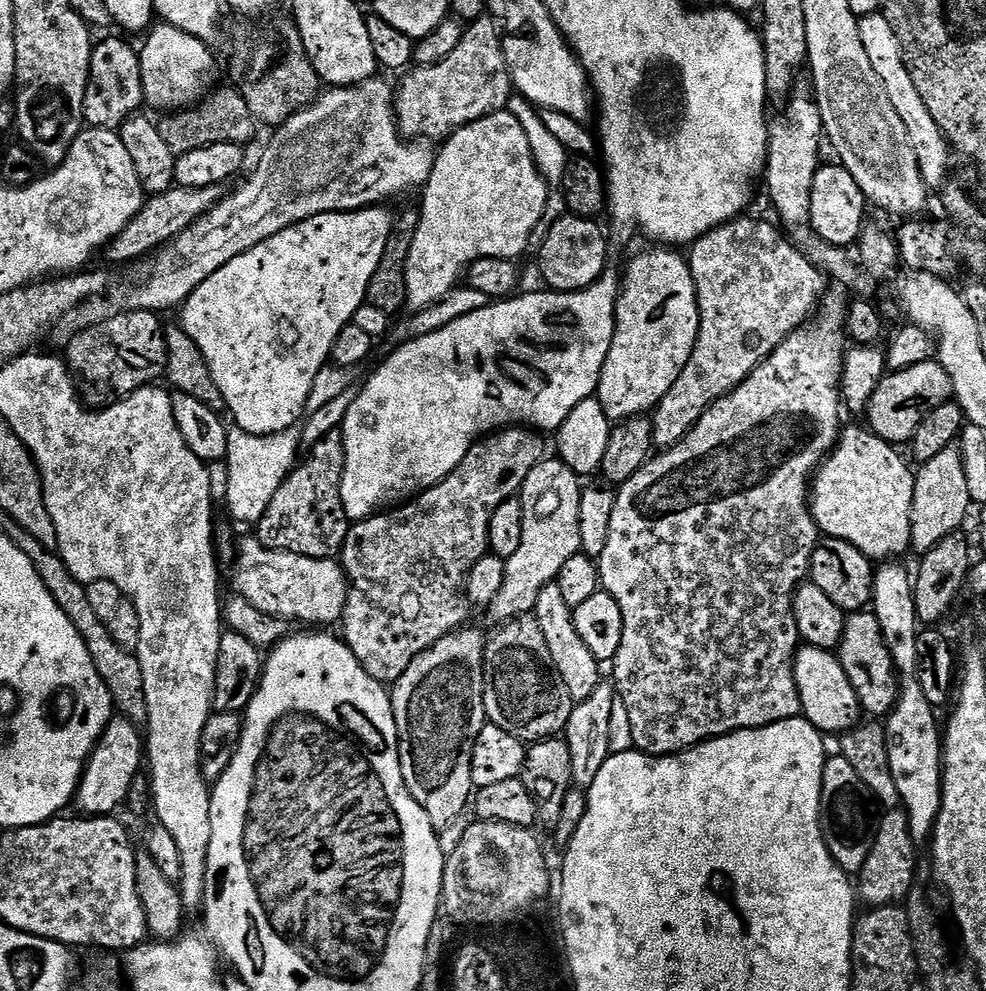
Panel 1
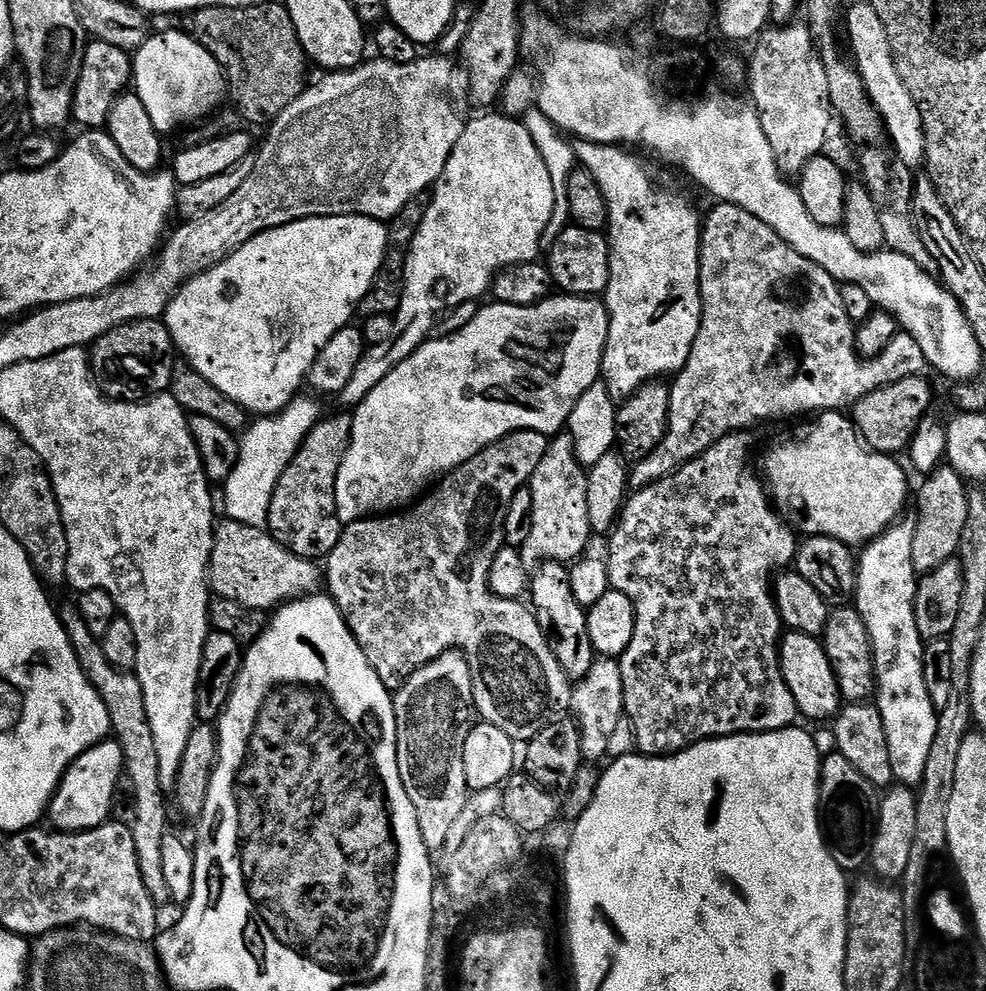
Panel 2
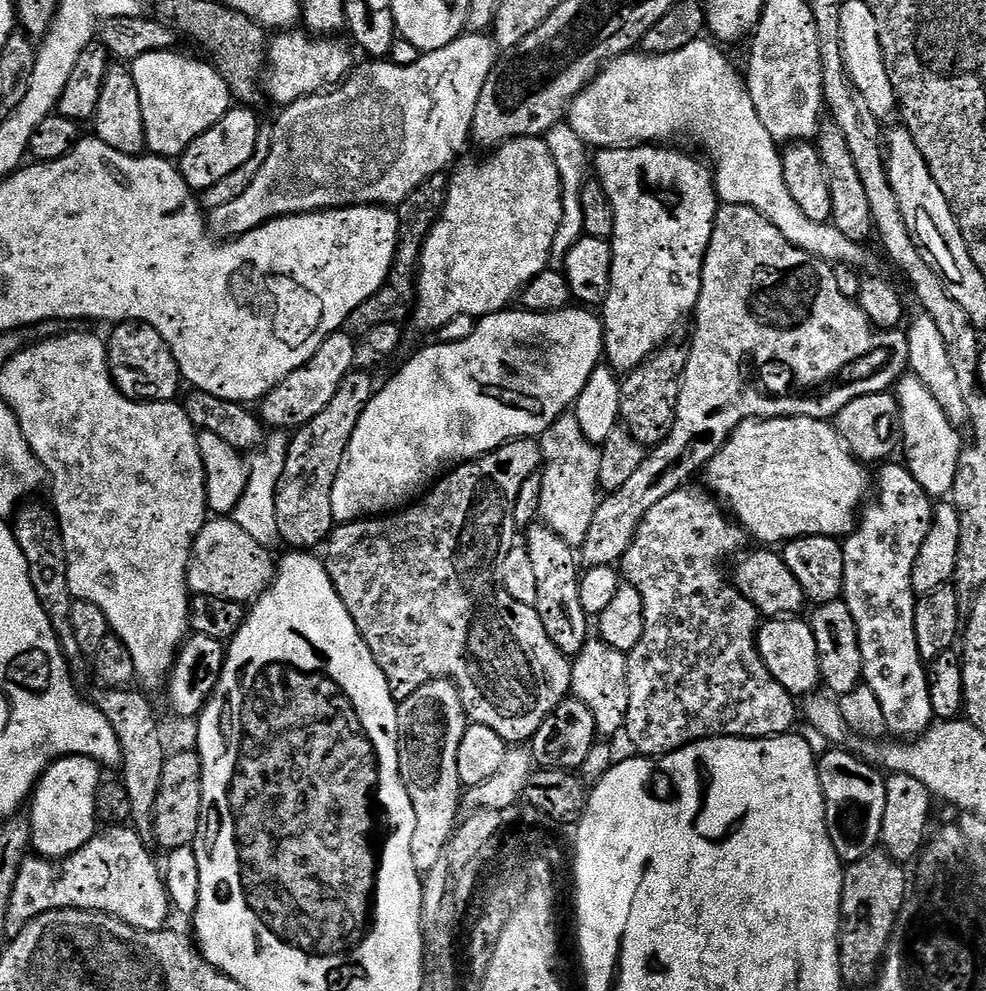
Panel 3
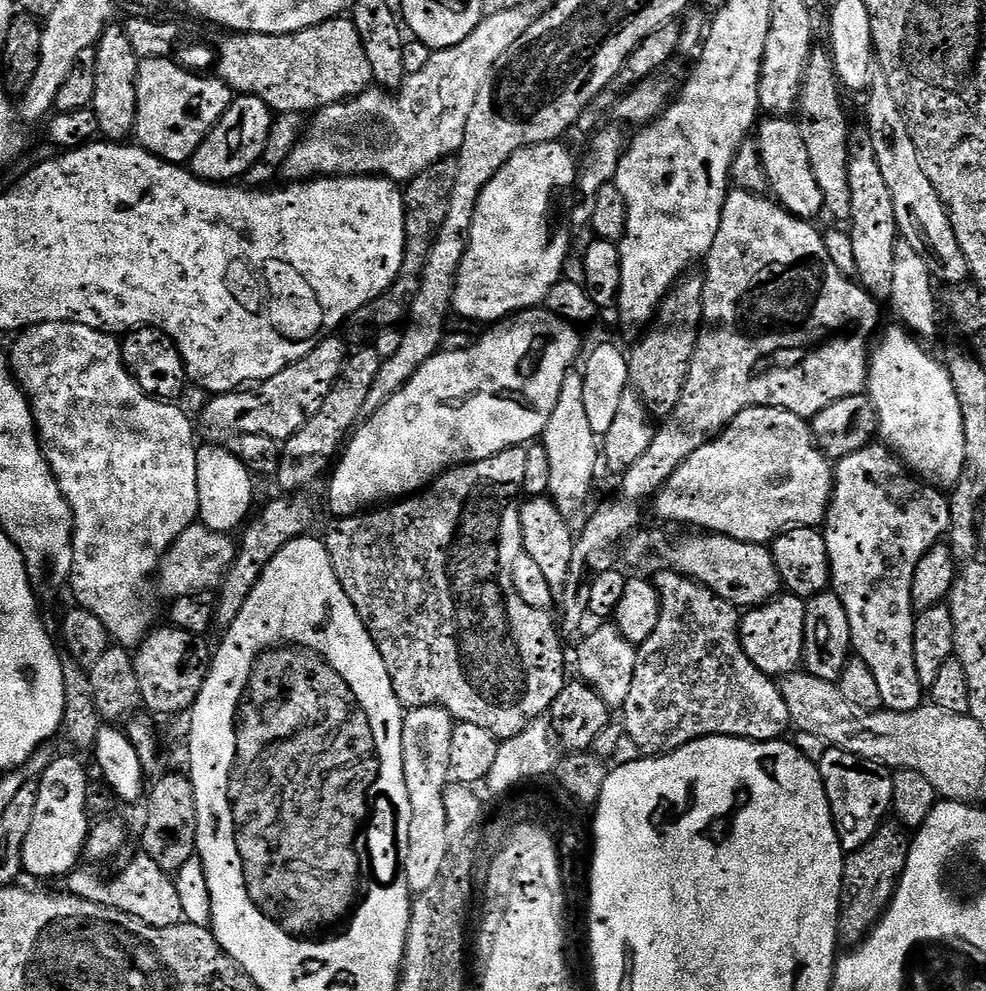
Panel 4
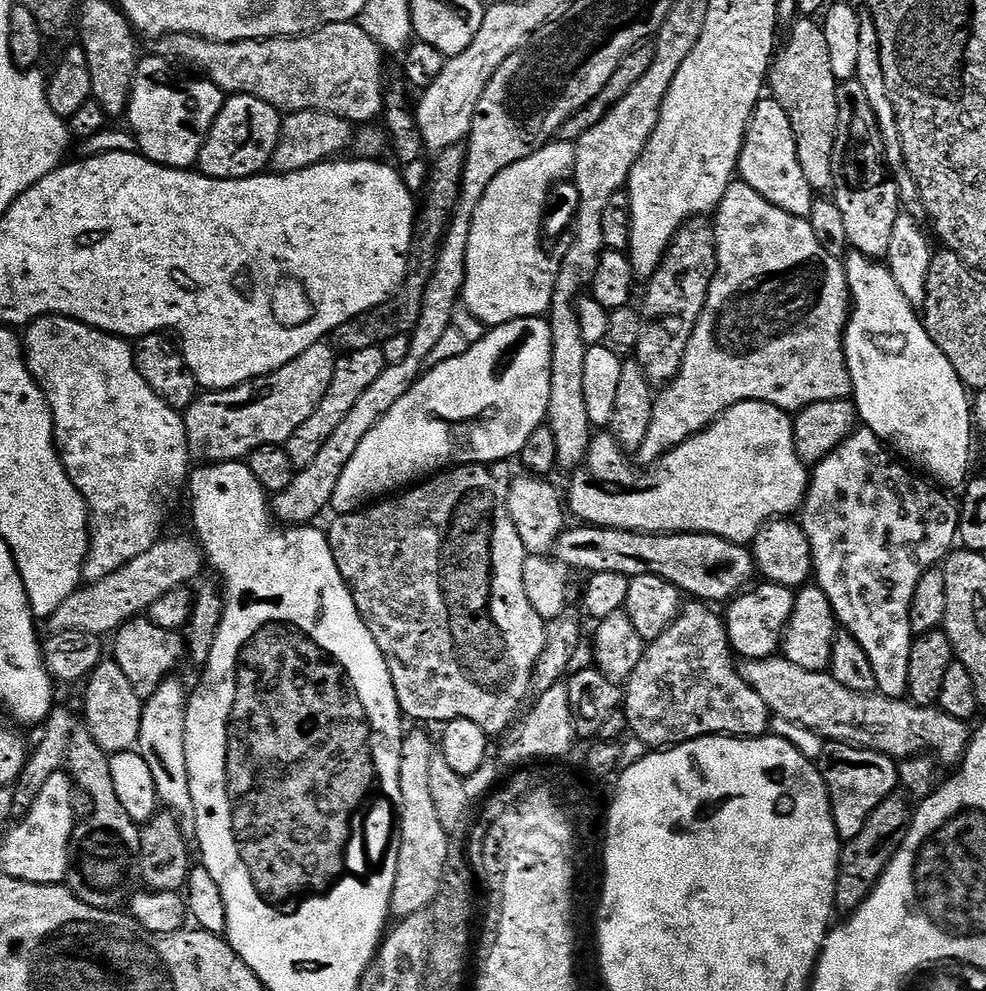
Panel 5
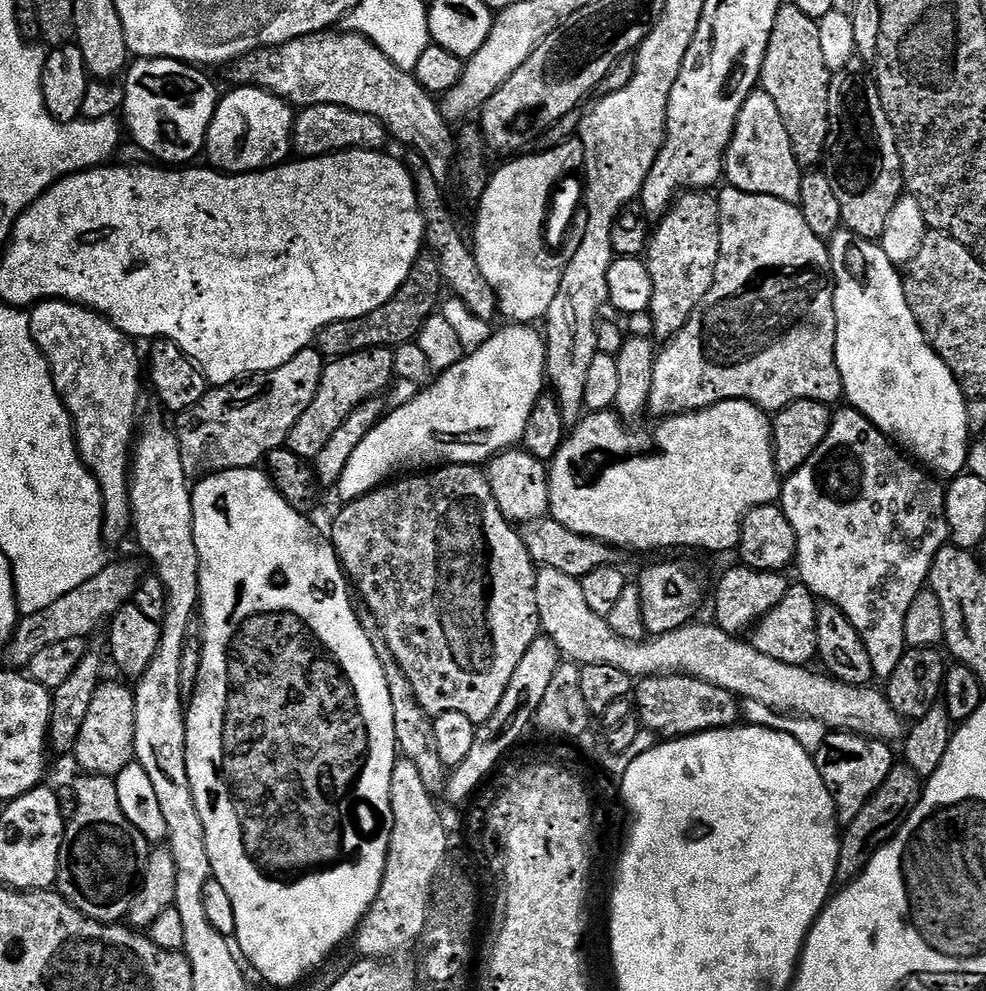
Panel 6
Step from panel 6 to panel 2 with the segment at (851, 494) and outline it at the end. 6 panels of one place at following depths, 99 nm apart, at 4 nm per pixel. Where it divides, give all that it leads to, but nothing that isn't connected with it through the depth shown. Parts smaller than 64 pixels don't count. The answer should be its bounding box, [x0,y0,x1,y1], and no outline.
[854,518,938,789]

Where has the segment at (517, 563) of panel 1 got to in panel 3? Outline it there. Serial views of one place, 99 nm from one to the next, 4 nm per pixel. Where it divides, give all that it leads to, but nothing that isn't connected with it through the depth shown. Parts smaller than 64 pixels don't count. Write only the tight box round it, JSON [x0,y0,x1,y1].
[538,414,602,546]

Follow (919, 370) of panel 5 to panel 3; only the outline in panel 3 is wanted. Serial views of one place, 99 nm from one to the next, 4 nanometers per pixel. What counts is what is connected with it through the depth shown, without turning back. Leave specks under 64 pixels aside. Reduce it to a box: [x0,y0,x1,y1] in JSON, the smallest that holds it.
[898,374,962,498]

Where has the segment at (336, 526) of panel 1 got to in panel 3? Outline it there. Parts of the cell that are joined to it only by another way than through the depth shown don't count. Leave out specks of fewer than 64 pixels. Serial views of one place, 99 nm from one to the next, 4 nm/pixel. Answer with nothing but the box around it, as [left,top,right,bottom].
[276,370,377,550]

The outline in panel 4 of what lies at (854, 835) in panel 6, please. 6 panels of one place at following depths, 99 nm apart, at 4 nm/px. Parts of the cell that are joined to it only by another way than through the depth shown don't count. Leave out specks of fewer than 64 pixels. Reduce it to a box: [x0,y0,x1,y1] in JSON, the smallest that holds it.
[836,822,910,945]

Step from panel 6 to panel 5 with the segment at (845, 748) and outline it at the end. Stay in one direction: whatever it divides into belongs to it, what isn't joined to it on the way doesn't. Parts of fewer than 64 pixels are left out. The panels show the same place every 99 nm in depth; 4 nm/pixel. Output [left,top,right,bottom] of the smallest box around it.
[818,743,900,841]

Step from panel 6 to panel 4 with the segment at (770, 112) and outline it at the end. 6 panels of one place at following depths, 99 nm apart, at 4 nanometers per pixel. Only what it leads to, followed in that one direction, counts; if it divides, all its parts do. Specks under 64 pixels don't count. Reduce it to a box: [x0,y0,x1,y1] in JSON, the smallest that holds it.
[754,116,824,221]

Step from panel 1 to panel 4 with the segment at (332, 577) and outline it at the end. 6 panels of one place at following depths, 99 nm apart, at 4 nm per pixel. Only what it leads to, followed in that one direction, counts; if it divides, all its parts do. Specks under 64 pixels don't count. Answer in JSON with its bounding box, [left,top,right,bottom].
[158,524,237,598]

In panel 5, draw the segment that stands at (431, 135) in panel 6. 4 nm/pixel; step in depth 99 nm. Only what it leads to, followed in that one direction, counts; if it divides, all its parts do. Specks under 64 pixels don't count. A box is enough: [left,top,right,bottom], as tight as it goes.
[151,22,386,126]

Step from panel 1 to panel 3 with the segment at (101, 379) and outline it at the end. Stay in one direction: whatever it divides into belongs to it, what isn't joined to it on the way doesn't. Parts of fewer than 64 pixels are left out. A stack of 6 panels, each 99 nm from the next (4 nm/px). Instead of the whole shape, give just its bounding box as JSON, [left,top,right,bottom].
[106,320,182,402]

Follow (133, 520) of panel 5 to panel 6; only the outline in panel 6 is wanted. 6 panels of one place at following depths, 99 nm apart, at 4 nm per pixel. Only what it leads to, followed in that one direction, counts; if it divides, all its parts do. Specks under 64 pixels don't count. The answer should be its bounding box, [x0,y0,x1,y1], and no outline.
[28,300,142,545]

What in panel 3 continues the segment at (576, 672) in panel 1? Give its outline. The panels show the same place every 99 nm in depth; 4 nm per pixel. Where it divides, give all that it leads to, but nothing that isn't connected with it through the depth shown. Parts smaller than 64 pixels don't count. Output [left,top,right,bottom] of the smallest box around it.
[526,526,590,658]

